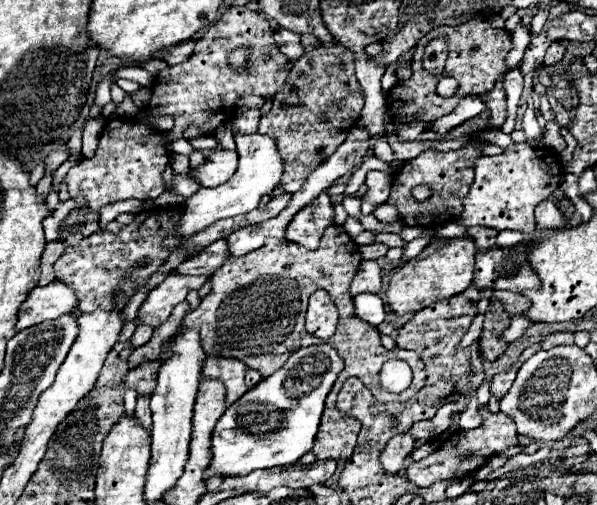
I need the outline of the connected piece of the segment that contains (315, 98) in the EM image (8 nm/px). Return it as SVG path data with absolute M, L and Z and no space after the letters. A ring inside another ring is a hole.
M342 44L320 46L296 60L290 80L280 90L268 114L260 118L258 132L278 142L284 158L282 188L296 192L304 180L346 140L350 128L358 122L364 106L364 92L354 76L354 56Z

